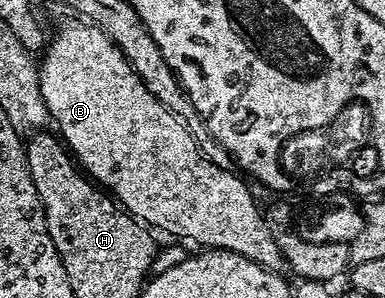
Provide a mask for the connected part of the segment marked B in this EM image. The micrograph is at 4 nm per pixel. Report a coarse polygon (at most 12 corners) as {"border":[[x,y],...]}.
{"border":[[96,25],[39,86],[87,176],[152,230],[283,273],[217,167]]}

